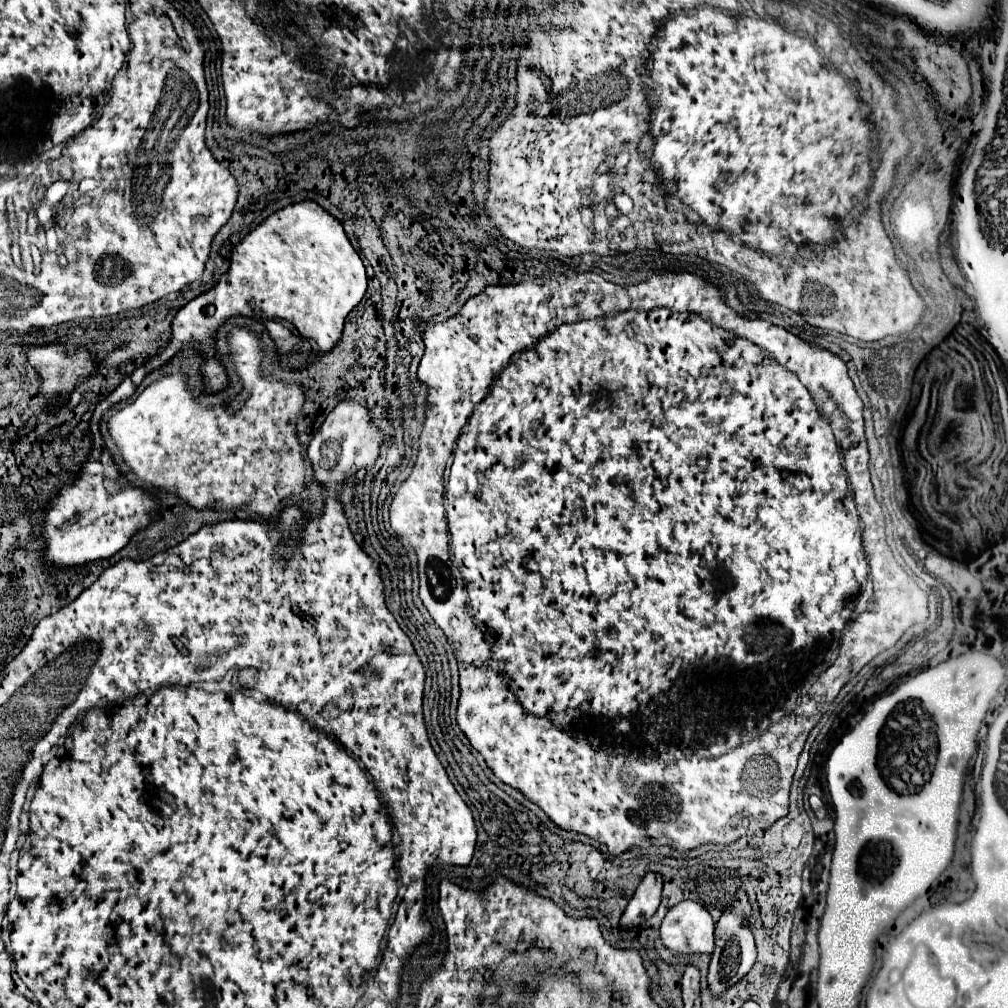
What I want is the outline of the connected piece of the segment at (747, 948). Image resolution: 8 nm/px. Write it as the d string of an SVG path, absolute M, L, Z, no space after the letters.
M725 910L719 922L715 924L715 950L711 954L711 966L707 976L711 992L719 996L731 984L739 982L751 970L751 966L755 964L755 958L757 958L757 948L755 948L755 940L747 918L743 914L737 914L735 910Z

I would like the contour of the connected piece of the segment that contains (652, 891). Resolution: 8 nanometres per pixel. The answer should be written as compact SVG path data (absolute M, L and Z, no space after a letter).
M647 872L643 876L641 884L637 886L629 906L623 912L621 926L625 926L625 928L639 926L647 918L651 918L661 902L661 888L663 888L663 878L655 872Z

